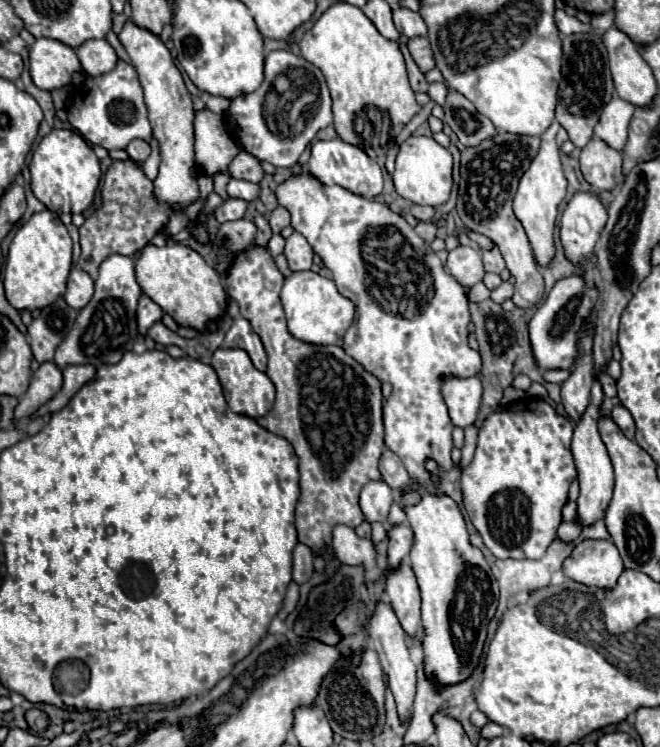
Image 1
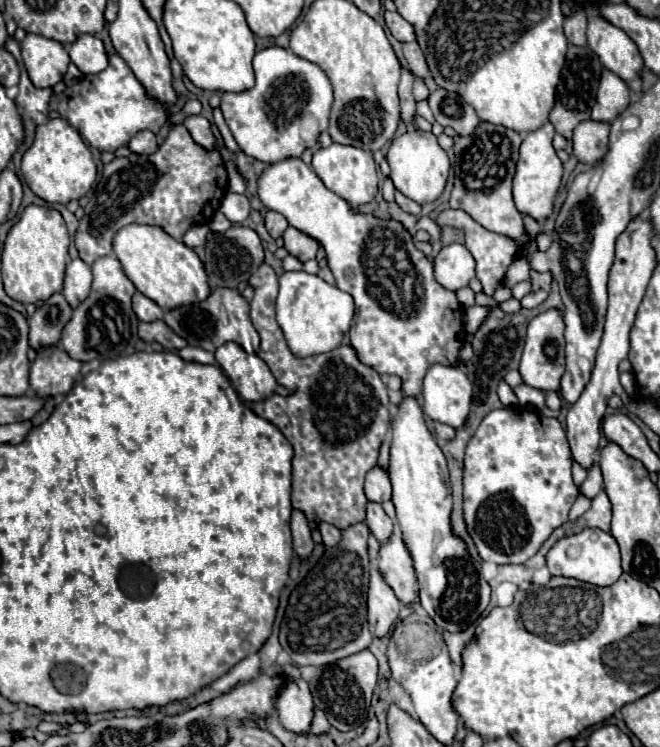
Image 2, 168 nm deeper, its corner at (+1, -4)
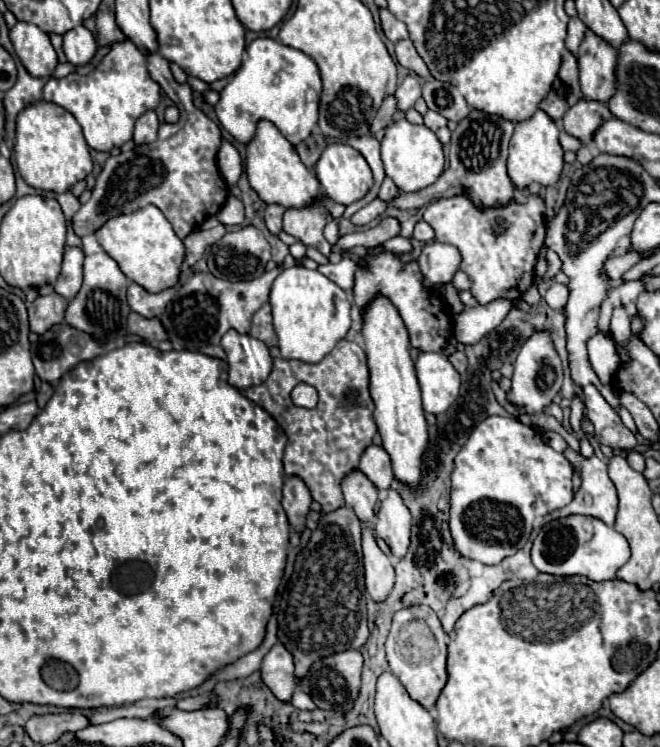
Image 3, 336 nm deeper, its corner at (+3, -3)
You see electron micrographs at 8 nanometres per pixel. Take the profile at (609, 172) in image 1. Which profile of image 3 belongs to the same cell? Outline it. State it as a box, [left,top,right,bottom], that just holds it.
[562,100,614,144]

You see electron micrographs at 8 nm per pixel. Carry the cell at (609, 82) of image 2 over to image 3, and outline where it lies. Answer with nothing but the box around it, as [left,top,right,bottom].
[578,30,618,104]

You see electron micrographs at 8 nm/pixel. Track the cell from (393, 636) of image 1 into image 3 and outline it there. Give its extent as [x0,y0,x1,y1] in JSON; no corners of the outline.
[362,530,394,602]

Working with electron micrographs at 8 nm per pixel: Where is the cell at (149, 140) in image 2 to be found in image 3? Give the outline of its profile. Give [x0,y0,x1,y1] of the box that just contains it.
[134,112,158,144]

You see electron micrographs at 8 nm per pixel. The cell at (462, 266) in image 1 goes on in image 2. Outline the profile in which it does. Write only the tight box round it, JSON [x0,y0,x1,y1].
[434,243,476,291]

